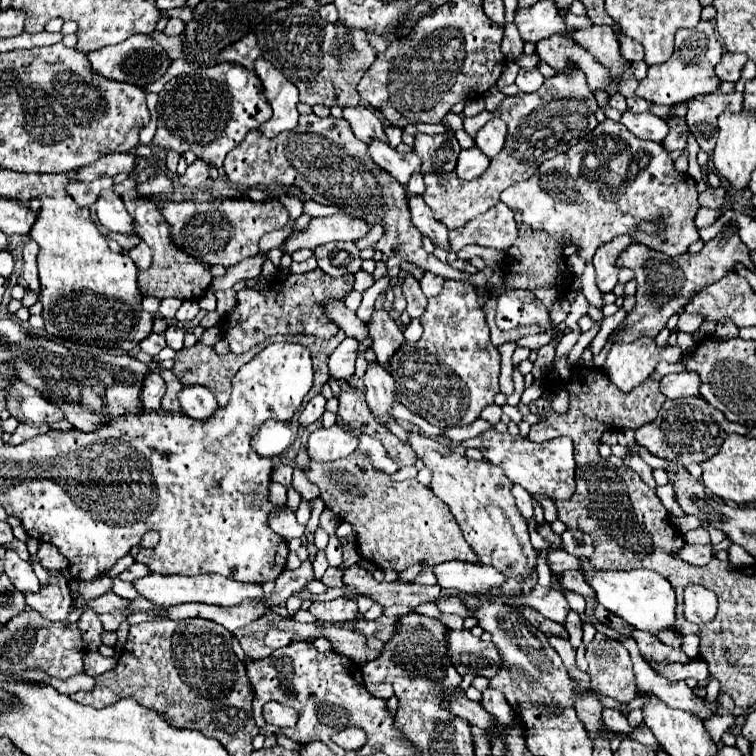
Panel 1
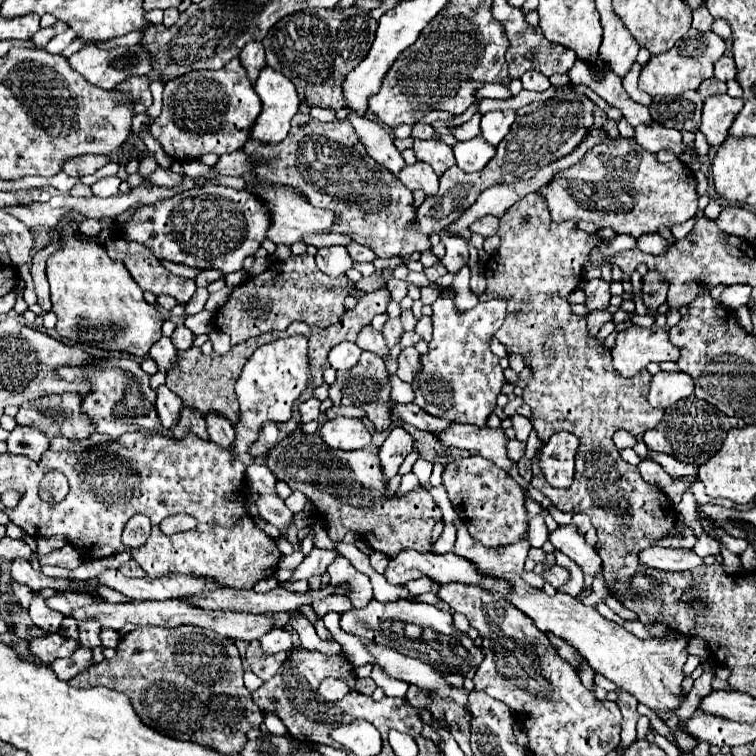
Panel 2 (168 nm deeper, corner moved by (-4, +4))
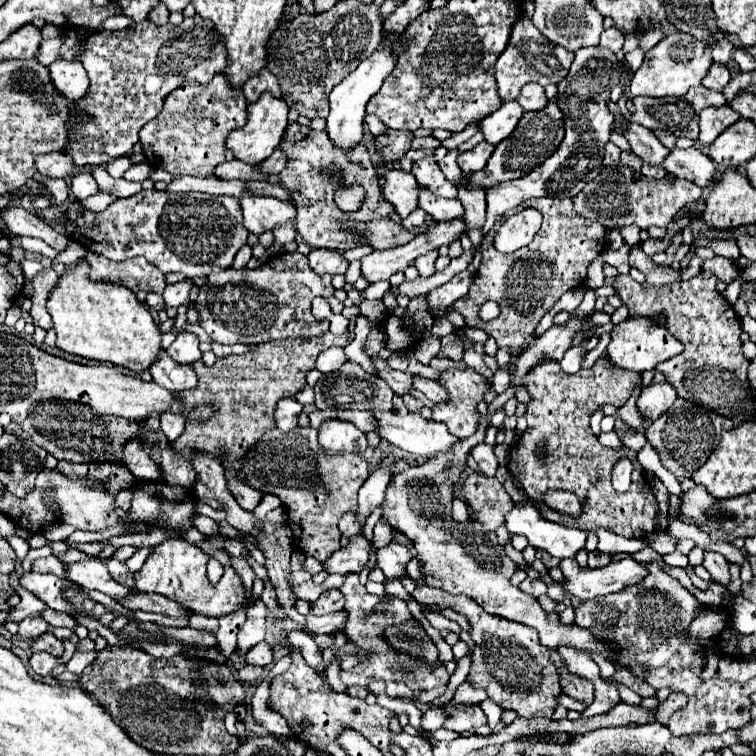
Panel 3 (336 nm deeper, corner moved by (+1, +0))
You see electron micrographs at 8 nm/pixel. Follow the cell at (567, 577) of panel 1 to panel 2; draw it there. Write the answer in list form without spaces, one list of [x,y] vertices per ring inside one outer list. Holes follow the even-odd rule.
[[[553,565],[551,569],[547,569],[547,571],[543,573],[543,577],[545,577],[545,581],[549,581],[555,589],[563,587],[563,585],[571,579],[569,569],[565,569],[565,567],[561,567],[561,565]]]

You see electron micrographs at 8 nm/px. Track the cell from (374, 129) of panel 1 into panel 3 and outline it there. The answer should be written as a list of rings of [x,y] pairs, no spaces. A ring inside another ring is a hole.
[[[378,163],[378,173],[384,175],[384,197],[390,201],[400,215],[400,219],[406,219],[416,207],[418,207],[418,183],[412,173],[394,171],[388,165]]]

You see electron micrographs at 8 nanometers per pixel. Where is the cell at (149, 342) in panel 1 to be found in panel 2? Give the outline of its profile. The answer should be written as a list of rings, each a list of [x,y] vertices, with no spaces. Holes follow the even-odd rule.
[[[161,337],[159,341],[155,341],[155,343],[153,343],[153,347],[151,347],[149,355],[157,361],[159,369],[167,371],[167,369],[173,365],[173,361],[175,361],[177,349],[173,347],[173,343],[171,343],[171,339],[169,339],[169,337]]]

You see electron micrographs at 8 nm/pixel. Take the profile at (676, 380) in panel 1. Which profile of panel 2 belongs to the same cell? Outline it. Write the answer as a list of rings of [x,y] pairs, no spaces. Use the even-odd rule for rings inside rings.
[[[657,373],[653,375],[651,389],[649,389],[649,403],[653,407],[669,407],[679,399],[693,395],[693,379],[687,373]]]

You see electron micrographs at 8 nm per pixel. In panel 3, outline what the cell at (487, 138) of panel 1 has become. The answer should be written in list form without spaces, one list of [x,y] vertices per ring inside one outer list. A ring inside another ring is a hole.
[[[516,101],[502,103],[502,107],[496,113],[488,115],[480,123],[480,129],[484,131],[486,141],[492,145],[498,145],[502,139],[506,139],[514,131],[514,127],[518,125],[522,115],[524,115],[524,111],[522,111],[520,103],[516,103]]]

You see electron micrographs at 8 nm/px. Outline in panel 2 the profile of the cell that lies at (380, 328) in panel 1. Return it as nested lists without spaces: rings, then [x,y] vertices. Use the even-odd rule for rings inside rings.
[[[405,347],[399,353],[399,359],[397,359],[397,377],[401,381],[411,383],[417,369],[419,369],[419,353],[417,353],[417,349],[415,347]]]

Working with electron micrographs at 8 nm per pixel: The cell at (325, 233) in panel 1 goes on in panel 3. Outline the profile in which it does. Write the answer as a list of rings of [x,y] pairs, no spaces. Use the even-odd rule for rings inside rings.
[[[244,195],[240,205],[244,213],[244,227],[256,235],[296,217],[296,205],[292,201],[280,201],[276,197]]]

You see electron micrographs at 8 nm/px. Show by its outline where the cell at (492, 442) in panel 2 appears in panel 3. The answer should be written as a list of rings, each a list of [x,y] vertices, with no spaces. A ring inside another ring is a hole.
[[[372,411],[376,421],[376,433],[400,447],[402,451],[434,457],[436,453],[446,453],[458,441],[450,435],[444,423],[428,421],[418,413],[398,415],[396,411]]]

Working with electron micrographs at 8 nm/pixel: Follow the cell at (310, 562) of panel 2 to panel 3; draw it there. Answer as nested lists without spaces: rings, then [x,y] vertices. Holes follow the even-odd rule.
[[[354,535],[346,547],[338,549],[326,563],[328,573],[360,573],[370,559],[370,543],[362,535]]]

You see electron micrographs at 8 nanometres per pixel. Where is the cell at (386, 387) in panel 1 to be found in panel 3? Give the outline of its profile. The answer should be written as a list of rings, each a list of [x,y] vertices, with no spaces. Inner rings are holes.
[[[388,457],[360,487],[358,509],[356,509],[358,523],[364,523],[366,517],[384,501],[384,493],[386,493],[390,475],[392,475],[392,465],[394,465],[394,457]]]

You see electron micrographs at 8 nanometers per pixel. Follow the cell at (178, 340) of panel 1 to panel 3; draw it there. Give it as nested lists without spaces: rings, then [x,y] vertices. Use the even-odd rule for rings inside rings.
[[[178,333],[176,335],[176,341],[166,349],[168,355],[176,361],[176,363],[184,363],[184,365],[190,365],[190,363],[196,363],[202,359],[202,351],[198,347],[198,337],[192,335],[192,333]]]

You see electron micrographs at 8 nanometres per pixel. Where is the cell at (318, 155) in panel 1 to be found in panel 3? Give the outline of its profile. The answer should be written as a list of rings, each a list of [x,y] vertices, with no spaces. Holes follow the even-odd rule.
[[[298,123],[288,125],[286,137],[282,141],[282,151],[290,155],[290,161],[286,169],[280,173],[280,183],[292,193],[292,199],[296,201],[298,215],[294,219],[294,227],[308,243],[310,247],[326,247],[326,249],[336,249],[344,253],[350,247],[364,245],[358,241],[354,233],[340,231],[340,221],[342,219],[356,219],[356,221],[370,221],[370,219],[384,219],[394,213],[394,207],[380,197],[380,187],[378,187],[378,177],[376,177],[376,167],[370,161],[370,155],[364,145],[354,147],[350,153],[340,151],[338,147],[332,145],[330,137],[324,131],[306,131]],[[352,183],[360,183],[366,189],[366,201],[360,211],[356,213],[342,213],[336,203],[334,203],[334,191],[340,187],[350,187]]]

